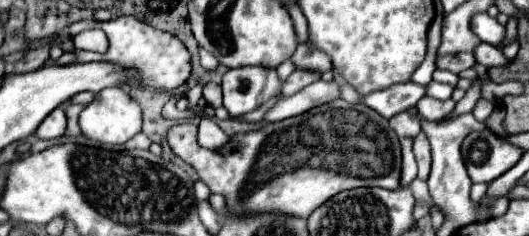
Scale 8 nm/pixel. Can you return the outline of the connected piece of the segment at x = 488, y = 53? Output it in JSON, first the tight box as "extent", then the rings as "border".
{"extent":[474,43,508,69],"border":[[[480,43],[480,47],[474,49],[474,57],[476,57],[478,63],[486,65],[488,69],[490,69],[490,67],[502,67],[502,65],[508,65],[508,59],[502,55],[500,47],[486,45],[486,43]]]}

